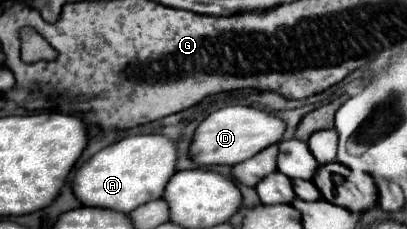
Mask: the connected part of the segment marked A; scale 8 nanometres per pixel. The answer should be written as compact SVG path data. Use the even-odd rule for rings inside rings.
M130 135L104 147L76 171L74 193L82 205L110 207L122 213L130 213L136 207L164 195L168 179L172 179L176 173L176 161L178 149L166 135Z

